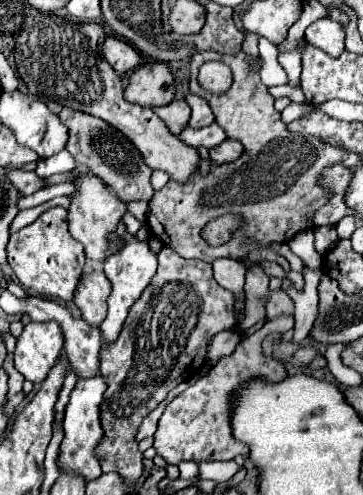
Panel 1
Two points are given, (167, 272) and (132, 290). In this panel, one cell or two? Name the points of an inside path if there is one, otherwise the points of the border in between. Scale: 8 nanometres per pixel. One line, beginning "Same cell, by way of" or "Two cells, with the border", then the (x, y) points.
Two cells, with the border (103, 345), (110, 345), (118, 340), (130, 308), (142, 297), (142, 292), (144, 292), (152, 278), (156, 275), (159, 266), (157, 255)

